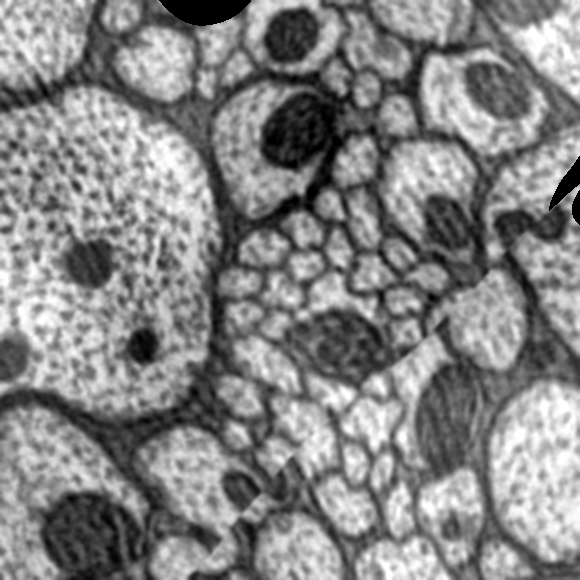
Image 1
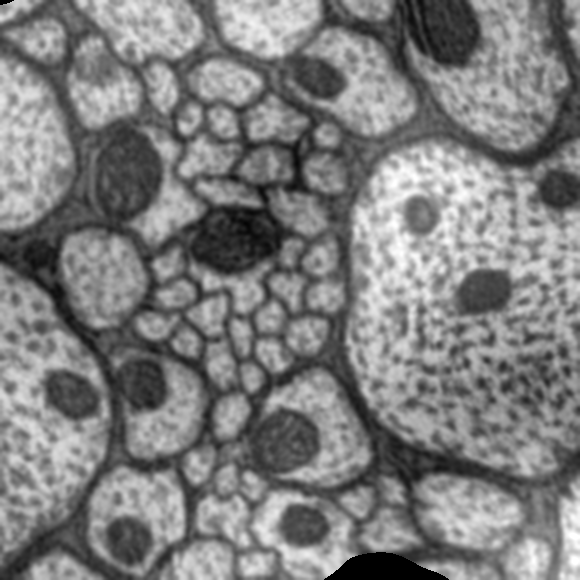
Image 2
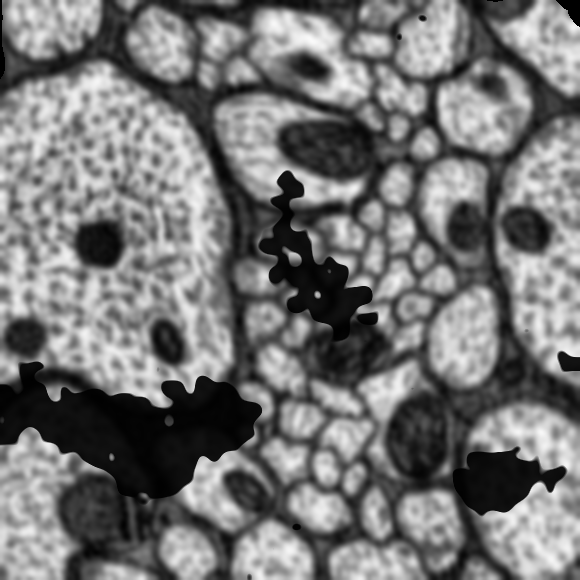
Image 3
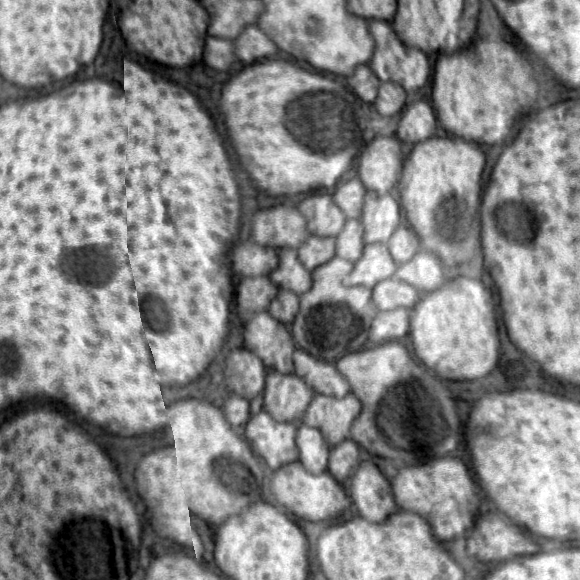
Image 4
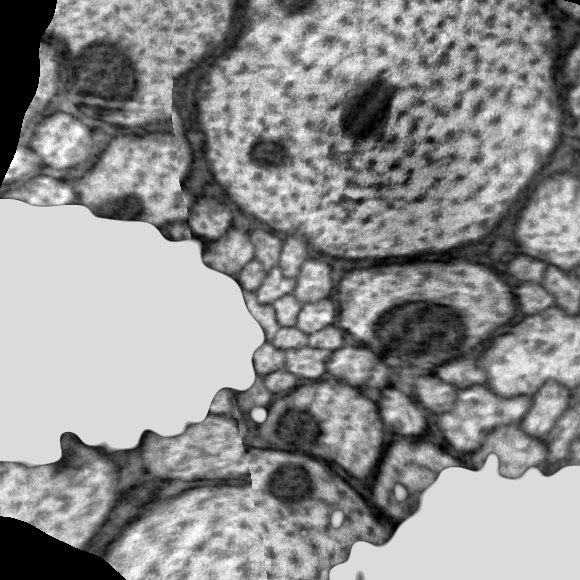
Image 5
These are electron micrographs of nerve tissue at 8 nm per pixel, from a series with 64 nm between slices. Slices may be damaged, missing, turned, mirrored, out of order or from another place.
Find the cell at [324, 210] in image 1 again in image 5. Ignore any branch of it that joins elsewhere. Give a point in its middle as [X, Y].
[329, 338]

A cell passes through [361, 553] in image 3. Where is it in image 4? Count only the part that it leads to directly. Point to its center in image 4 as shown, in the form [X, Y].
[389, 574]

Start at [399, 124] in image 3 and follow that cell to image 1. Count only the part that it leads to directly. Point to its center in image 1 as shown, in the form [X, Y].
[367, 88]

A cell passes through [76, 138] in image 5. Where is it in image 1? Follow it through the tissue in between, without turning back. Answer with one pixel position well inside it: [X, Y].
[182, 565]

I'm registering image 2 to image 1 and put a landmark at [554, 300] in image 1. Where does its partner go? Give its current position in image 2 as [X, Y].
[36, 312]

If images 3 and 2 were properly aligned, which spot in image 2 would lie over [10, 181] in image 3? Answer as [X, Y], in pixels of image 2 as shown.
[578, 334]

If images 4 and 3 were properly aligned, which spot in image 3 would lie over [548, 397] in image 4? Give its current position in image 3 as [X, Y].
[537, 408]

